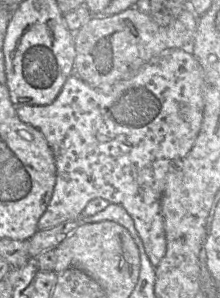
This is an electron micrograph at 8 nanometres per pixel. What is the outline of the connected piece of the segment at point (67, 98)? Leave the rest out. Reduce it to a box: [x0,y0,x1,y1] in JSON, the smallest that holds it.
[16,49,203,268]

